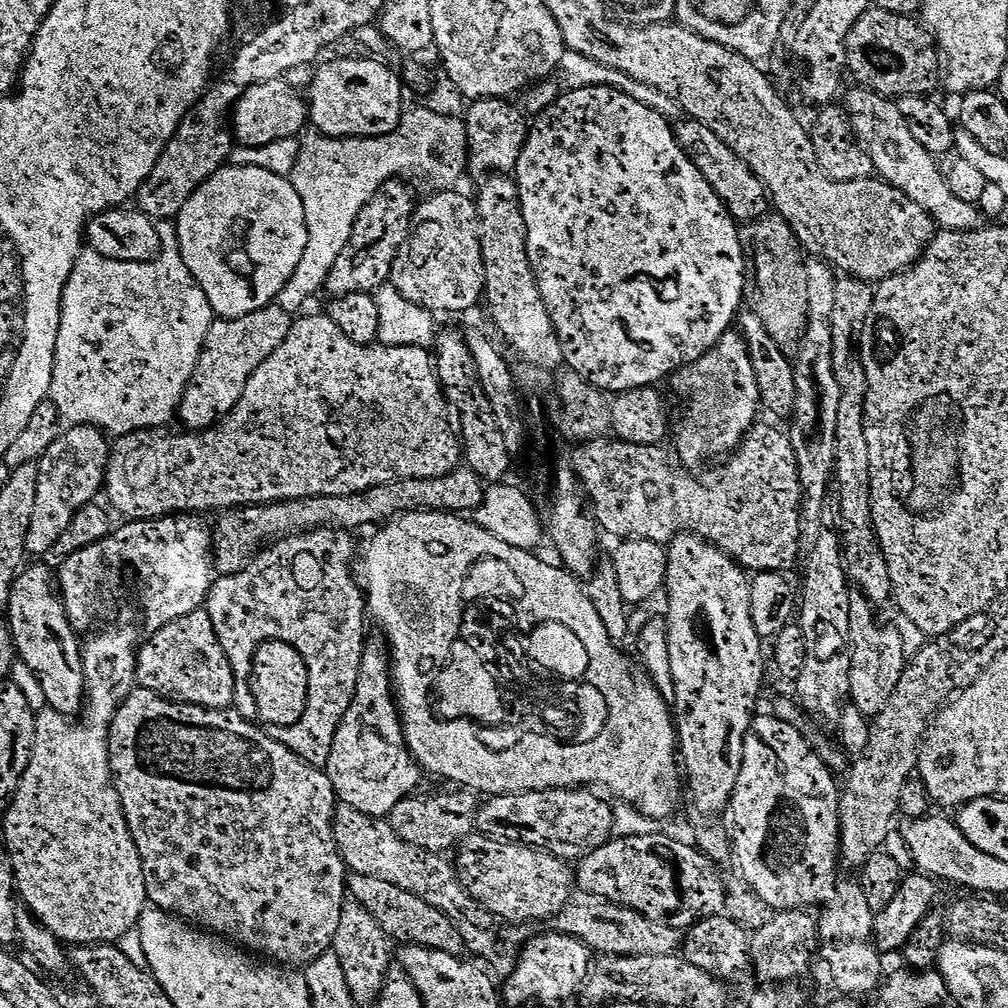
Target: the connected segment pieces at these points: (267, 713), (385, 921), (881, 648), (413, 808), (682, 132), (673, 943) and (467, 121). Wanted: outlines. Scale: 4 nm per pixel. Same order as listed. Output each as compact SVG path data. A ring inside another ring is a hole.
M267 640L250 659L248 681L255 702L257 717L269 727L293 725L305 712L309 694L309 671L305 659L285 640Z
M352 874L347 877L346 888L350 893L351 899L357 904L361 904L382 926L382 930L393 941L400 940L401 945L421 944L424 948L442 950L451 956L463 957L466 949L462 942L462 934L430 902L422 902L418 894L410 894L410 890L402 890L402 886L394 886L394 882L386 882L382 878L370 878L366 874Z
M860 592L851 593L849 614L849 699L853 700L853 707L871 718L881 712L890 700L890 695L901 680L901 674L907 664L908 656L904 654L904 638L896 628L880 626L870 600Z
M452 791L456 792L440 792L437 796L413 794L407 796L402 802L398 802L398 806L394 806L394 810L390 814L394 834L398 834L398 838L402 838L422 850L444 854L455 849L460 841L473 835L478 800L471 791Z
M691 118L681 121L674 128L678 146L682 146L694 166L698 166L698 170L708 179L718 198L722 198L722 202L728 207L731 216L737 222L751 222L765 215L770 208L770 197L754 170L750 170L750 166L746 166L746 162L742 162L742 158L738 158L738 154L734 154L734 150L730 150L730 146L726 146L726 142L718 138L718 134L714 134L714 130Z
M592 898L589 904L569 902L555 913L555 931L577 936L593 953L605 956L630 955L670 955L683 945L683 931L675 925L659 924L657 920L646 918L632 908L624 908L610 900Z
M491 96L485 100L471 101L468 113L462 119L468 135L467 171L477 172L480 178L489 174L508 174L513 171L522 154L522 146L528 140L530 120L519 107L512 105L508 98ZM528 119L528 120L527 120Z

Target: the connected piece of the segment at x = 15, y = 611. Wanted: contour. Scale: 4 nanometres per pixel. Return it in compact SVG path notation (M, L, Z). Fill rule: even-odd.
M44 562L30 564L17 575L12 584L6 623L12 631L19 663L24 663L40 683L40 692L45 700L43 703L58 714L76 718L81 715L86 703L82 644L76 629L68 621L68 612L64 609L64 601L60 599L53 569L51 572Z

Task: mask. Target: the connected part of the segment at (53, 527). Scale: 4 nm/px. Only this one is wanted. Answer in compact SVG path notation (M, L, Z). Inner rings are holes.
M74 424L65 427L50 450L40 457L34 514L30 514L30 530L26 530L24 543L25 553L29 557L44 558L47 552L51 553L66 526L70 526L70 518L74 518L82 506L93 503L96 495L101 495L109 451L109 437L101 429L92 424Z

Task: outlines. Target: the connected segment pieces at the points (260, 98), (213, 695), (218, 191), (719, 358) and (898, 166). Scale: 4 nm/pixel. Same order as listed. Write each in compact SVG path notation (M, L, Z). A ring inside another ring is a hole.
M268 79L245 89L237 97L230 116L230 126L235 141L245 148L261 149L276 140L299 137L309 121L307 99L287 79Z
M196 609L190 614L182 615L162 629L151 633L149 640L139 645L136 653L136 684L141 688L156 692L167 700L177 700L179 704L197 704L207 708L232 708L234 686L238 676L233 671L230 661L219 645L208 611Z
M241 163L238 166L240 168L232 167L233 166L225 166L221 168L219 172L215 172L215 174L192 195L190 202L186 202L186 206L182 206L180 215L175 217L174 220L176 226L174 239L180 244L182 258L190 270L190 274L198 282L198 286L202 286L202 290L210 302L213 313L221 320L233 320L234 318L249 316L250 314L254 314L254 310L262 310L273 303L273 301L279 297L280 291L286 286L286 282L288 282L294 274L294 270L298 268L298 262L302 260L302 250L306 248L306 238L308 237L306 214L305 211L302 210L302 198L298 198L298 190L294 190L294 186L289 177L279 176L256 164Z
M729 330L704 356L697 360L691 360L689 364L685 364L684 367L672 373L670 377L670 383L672 383L672 392L680 399L680 421L675 421L674 424L674 436L676 432L676 450L675 455L680 455L682 459L689 460L690 463L696 464L699 460L704 460L707 456L720 456L716 458L724 458L735 451L736 447L740 443L740 439L747 433L748 429L755 423L757 423L758 416L756 411L761 411L762 397L759 392L758 378L755 377L754 366L751 365L750 354L748 353L747 343L744 341L739 331Z
M856 86L848 94L846 109L851 116L855 139L870 157L873 171L885 183L902 190L912 202L931 214L944 230L972 229L979 227L982 214L975 204L959 200L949 188L945 171L940 170L937 157L929 154L906 124L899 105L889 97Z

